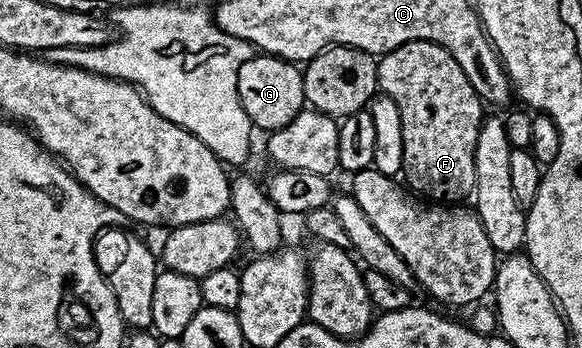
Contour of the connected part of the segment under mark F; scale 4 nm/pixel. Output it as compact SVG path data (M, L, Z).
M410 41L392 53L382 54L377 64L379 89L386 97L393 99L401 111L402 180L416 194L435 203L459 203L462 197L470 198L475 187L477 135L485 120L485 103L469 83L465 71L461 71L457 59L453 59L447 49L434 45L432 41Z

